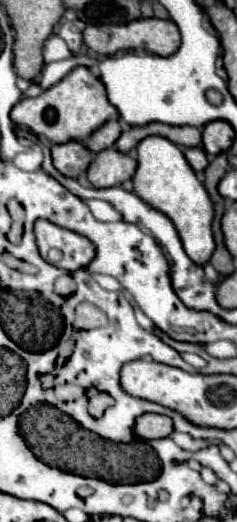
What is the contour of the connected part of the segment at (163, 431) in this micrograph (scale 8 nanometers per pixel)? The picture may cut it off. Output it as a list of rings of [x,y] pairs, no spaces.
[[[145,413],[135,419],[133,433],[141,439],[163,439],[173,433],[173,421],[165,415]]]

